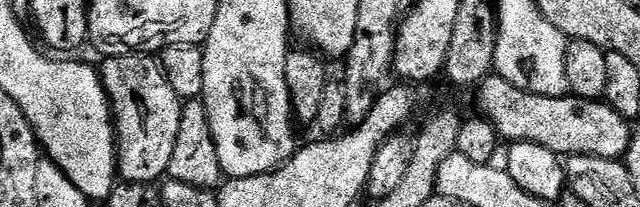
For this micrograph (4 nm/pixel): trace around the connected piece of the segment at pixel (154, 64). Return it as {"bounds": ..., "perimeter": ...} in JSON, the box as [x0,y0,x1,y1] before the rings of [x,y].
{"bounds":[101,51,183,184],"perimeter":[[[130,51],[127,55],[103,58],[101,62],[102,84],[110,98],[110,110],[114,116],[118,144],[118,175],[128,183],[157,184],[170,170],[172,149],[176,149],[176,133],[180,133],[183,100],[179,99],[176,89],[172,89],[172,85],[168,83],[161,62],[153,54]]]}

